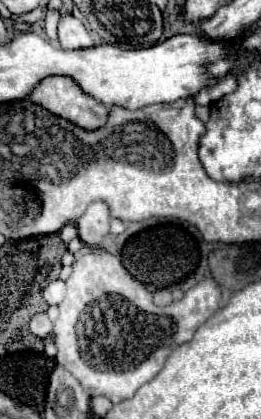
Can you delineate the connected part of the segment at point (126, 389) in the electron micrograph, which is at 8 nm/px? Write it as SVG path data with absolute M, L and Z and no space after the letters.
M92 251L78 257L66 285L66 299L60 303L60 315L54 323L54 343L58 347L56 361L80 381L86 393L90 393L92 397L108 397L112 403L134 397L134 393L144 383L154 379L164 367L172 349L192 339L200 323L204 323L218 309L220 299L220 289L214 277L204 277L188 291L182 301L166 305L164 309L156 307L152 303L152 293L124 269L118 255L112 255L108 251Z

